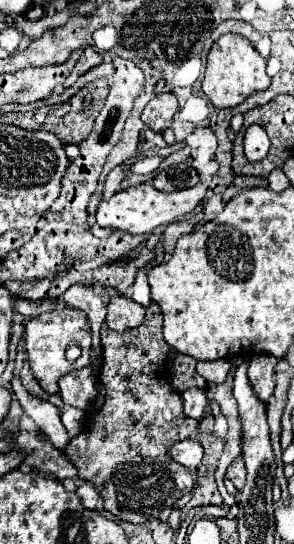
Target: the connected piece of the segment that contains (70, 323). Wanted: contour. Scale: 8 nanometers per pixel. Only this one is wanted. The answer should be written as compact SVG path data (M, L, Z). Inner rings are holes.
M65 308L61 312L45 312L37 318L31 318L25 324L25 350L27 350L31 372L33 372L35 380L39 382L39 386L49 394L57 394L59 392L57 380L63 374L67 374L75 368L85 368L91 364L91 358L89 358L91 334L89 334L85 316L81 316L81 312L75 312L73 308ZM71 340L75 340L81 346L81 356L75 362L67 362L67 358L65 358L65 348Z

